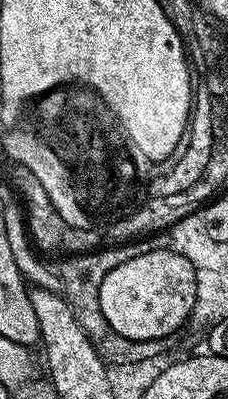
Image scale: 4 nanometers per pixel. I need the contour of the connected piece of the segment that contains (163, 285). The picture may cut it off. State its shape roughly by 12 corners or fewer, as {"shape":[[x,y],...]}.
{"shape":[[165,246],[111,269],[99,306],[131,339],[180,333],[197,283]]}

